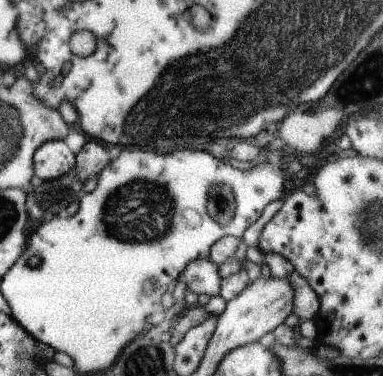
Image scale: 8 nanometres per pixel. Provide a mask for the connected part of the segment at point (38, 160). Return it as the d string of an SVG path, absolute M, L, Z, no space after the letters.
M62 139L42 144L34 154L35 180L54 181L75 168L75 155Z

